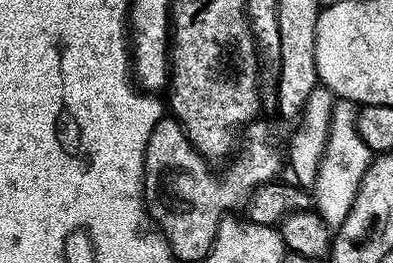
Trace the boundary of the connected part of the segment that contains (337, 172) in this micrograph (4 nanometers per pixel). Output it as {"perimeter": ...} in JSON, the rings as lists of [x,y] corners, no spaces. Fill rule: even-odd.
{"perimeter":[[[344,102],[342,108],[344,108],[344,118],[333,117],[329,124],[325,152],[321,156],[314,185],[314,209],[322,216],[322,220],[333,228],[340,226],[342,220],[346,220],[354,204],[354,196],[358,196],[358,184],[362,184],[362,176],[374,157],[368,145],[362,140],[362,136],[358,136],[357,103]]]}

